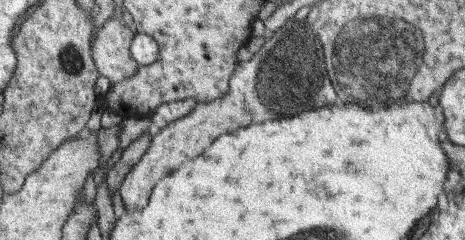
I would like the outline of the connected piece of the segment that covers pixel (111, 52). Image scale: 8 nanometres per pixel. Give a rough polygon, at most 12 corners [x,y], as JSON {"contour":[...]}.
{"contour":[[121,18],[99,27],[93,61],[121,82],[140,65],[129,52],[133,32]]}

